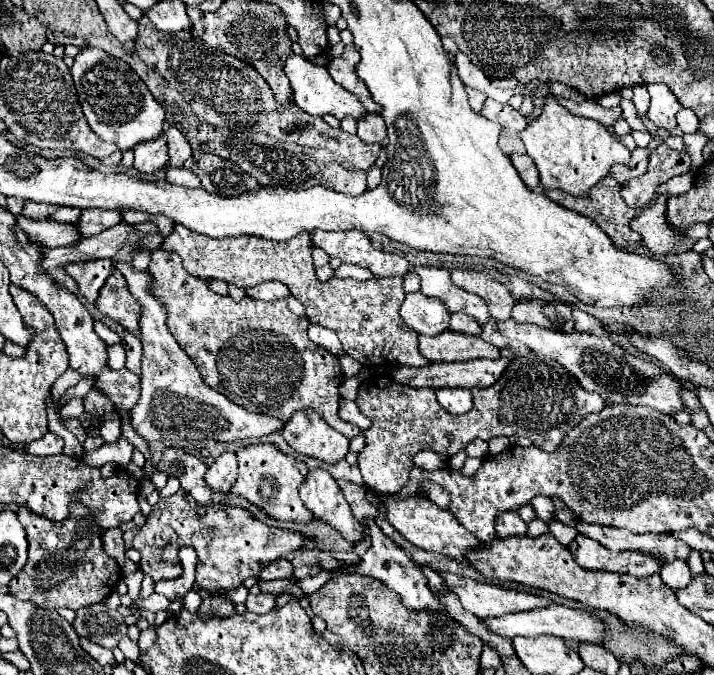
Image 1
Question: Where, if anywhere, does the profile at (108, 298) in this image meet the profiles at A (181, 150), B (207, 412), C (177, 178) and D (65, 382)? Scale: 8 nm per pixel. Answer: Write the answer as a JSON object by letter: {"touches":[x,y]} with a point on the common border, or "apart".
{"A":"apart","B":{"touches":[134,297]},"C":"apart","D":"apart"}

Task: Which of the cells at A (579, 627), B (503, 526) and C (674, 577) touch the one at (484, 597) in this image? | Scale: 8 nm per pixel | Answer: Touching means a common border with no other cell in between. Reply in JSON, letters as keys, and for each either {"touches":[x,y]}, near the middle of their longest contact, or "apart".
{"A":{"touches":[517,611]},"B":"apart","C":"apart"}

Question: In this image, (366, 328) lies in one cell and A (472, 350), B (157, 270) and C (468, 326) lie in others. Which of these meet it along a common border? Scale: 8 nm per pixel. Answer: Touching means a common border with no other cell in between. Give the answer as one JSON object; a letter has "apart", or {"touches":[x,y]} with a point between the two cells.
{"A":{"touches":[419,351]},"B":{"touches":[183,267]},"C":"apart"}

